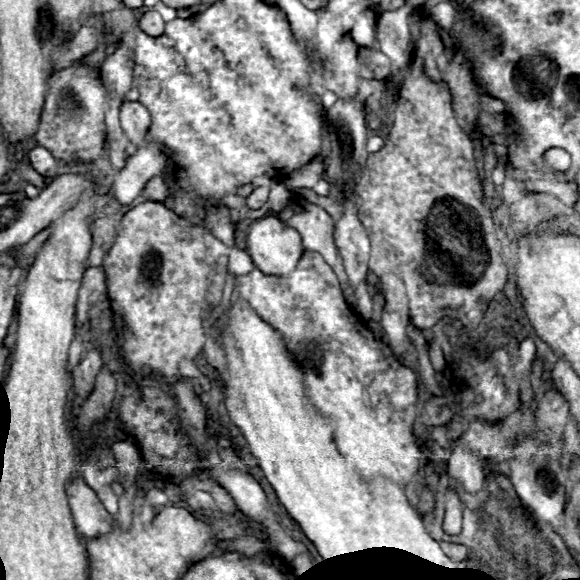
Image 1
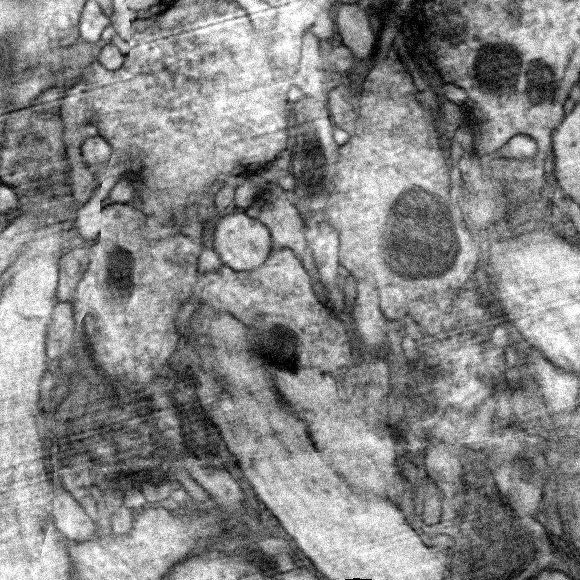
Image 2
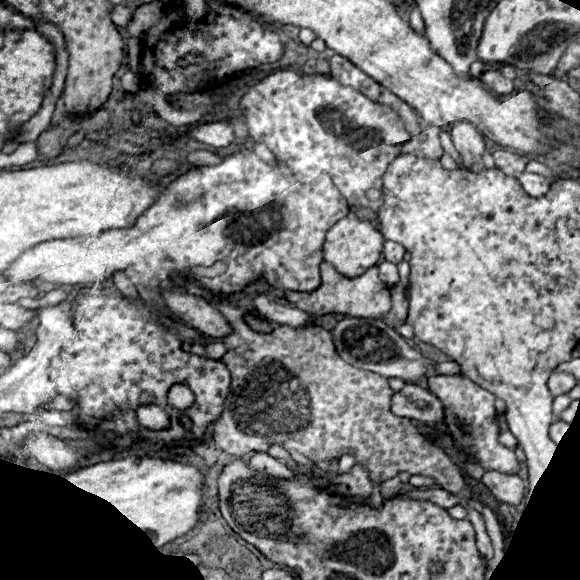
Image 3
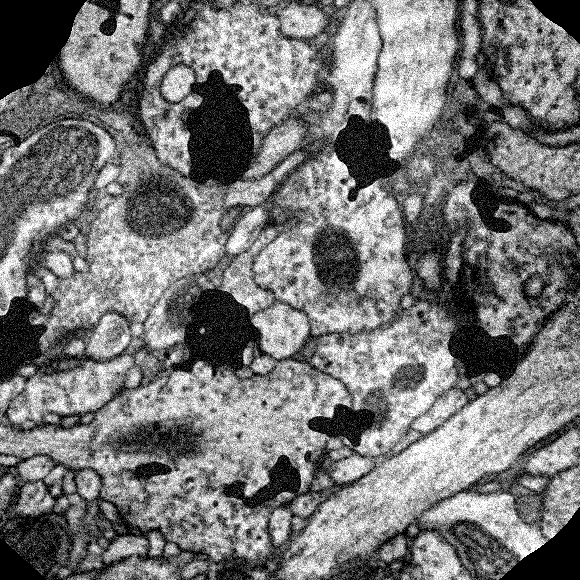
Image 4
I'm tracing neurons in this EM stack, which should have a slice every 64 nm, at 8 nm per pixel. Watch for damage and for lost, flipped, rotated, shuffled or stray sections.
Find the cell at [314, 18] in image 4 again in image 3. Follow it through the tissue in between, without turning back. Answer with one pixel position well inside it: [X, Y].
[21, 389]

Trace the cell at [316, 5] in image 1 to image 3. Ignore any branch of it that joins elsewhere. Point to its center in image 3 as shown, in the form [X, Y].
[561, 384]

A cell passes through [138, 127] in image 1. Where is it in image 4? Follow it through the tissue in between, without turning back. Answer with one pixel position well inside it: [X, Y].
[279, 526]

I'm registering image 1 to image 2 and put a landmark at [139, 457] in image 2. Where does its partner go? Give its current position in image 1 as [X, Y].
[162, 457]

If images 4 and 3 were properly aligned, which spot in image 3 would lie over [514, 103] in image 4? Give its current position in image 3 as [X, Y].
[37, 103]

